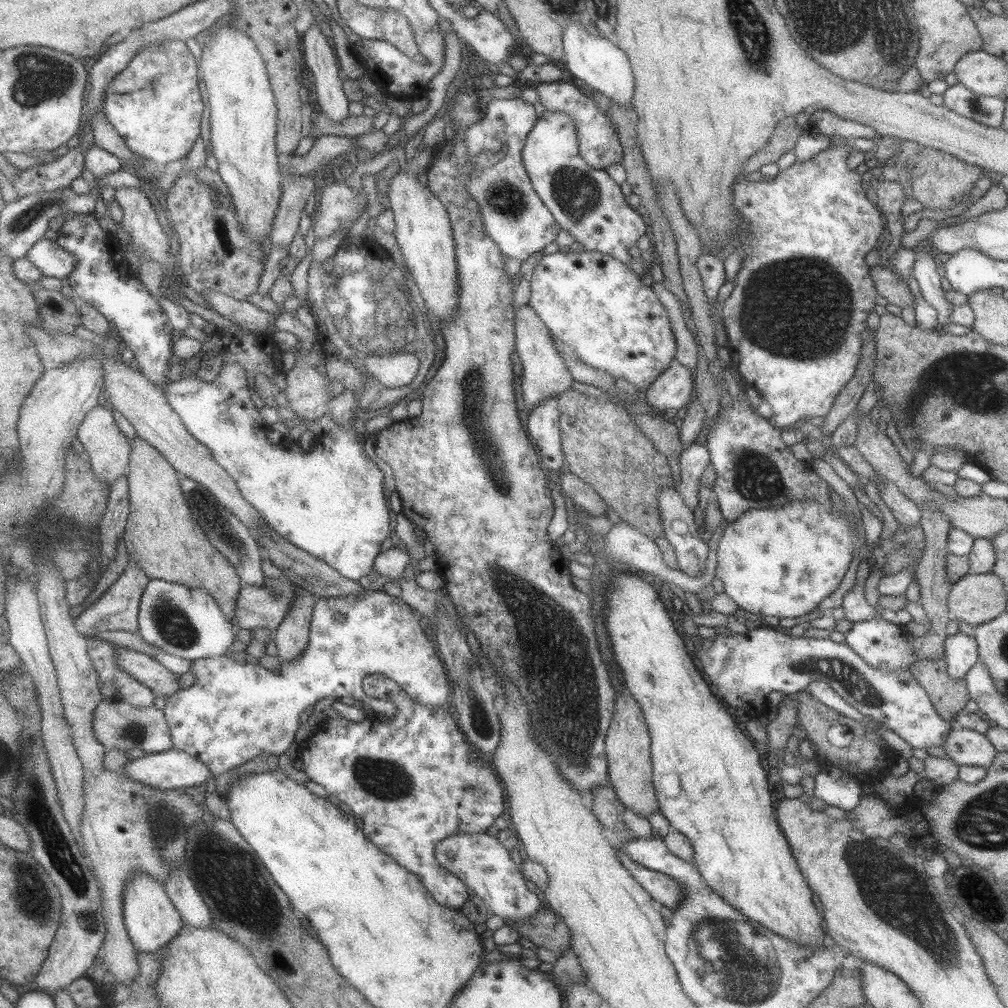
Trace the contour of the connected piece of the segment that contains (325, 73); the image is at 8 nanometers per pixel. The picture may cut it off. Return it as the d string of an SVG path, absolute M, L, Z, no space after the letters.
M315 21L300 38L303 43L302 56L305 58L307 68L312 72L316 101L320 111L329 120L341 122L343 118L349 116L347 111L349 101L343 93L341 79L337 77L339 68L327 38L323 36L319 24Z

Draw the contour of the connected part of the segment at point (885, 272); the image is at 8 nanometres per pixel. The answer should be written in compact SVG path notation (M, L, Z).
M873 266L869 273L876 294L885 298L889 304L894 304L900 309L913 305L913 295L907 284L890 268Z

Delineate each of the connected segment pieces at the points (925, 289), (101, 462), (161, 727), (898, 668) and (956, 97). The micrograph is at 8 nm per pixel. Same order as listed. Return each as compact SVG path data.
M917 242L913 246L913 250L919 250L916 254L915 265L912 272L915 280L918 282L918 287L923 297L923 300L934 308L937 312L937 330L939 332L948 333L944 327L947 327L949 322L949 310L952 304L945 299L943 289L937 273L935 264L931 256L929 256L929 248L926 243Z
M97 405L87 412L78 426L76 437L83 446L85 456L89 459L91 471L100 482L110 487L119 476L128 475L129 442L115 424L115 419L107 406Z
M112 696L103 698L97 704L92 716L91 728L94 738L106 751L141 749L147 753L155 753L167 751L173 747L169 725L165 722L162 710L157 710L157 708L135 709Z
M881 617L869 618L869 620L863 620L863 622L852 622L850 629L845 632L844 636L845 644L853 649L867 665L871 665L872 668L877 668L884 672L907 672L909 665L917 660L913 656L913 646L909 642L909 639L913 636L901 624L891 623Z
M957 82L942 94L942 105L959 116L991 128L999 128L1003 120L1004 98L981 96Z

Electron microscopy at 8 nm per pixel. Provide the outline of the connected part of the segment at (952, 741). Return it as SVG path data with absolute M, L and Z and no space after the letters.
M955 726L951 728L941 748L955 766L987 768L997 754L983 734Z

